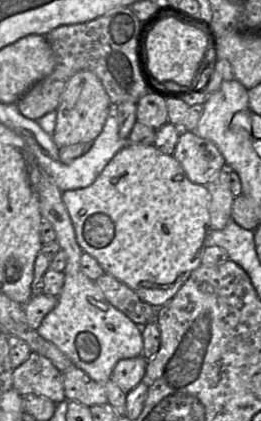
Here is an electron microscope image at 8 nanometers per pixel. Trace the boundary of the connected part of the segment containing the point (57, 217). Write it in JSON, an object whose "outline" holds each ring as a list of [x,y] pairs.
{"outline":[[[40,175],[38,184],[42,220],[49,221],[56,233],[56,242],[65,251],[67,263],[64,284],[56,306],[45,315],[36,329],[40,336],[59,348],[79,369],[96,382],[105,385],[111,379],[116,363],[143,354],[142,326],[114,307],[100,287],[87,277],[80,268],[83,253],[80,248],[71,218],[62,201],[62,191],[47,175]]]}

